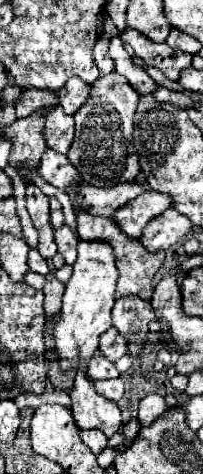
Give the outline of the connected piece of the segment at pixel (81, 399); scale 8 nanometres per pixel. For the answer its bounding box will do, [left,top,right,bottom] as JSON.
[71,372,121,438]

